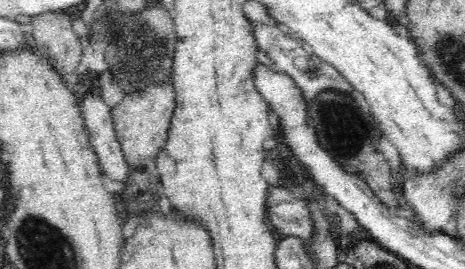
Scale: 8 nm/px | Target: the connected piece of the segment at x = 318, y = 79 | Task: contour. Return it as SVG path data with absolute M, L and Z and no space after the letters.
M267 19L267 21L247 20L257 47L264 53L268 53L268 57L273 59L277 69L287 72L289 76L297 81L296 84L303 89L303 95L305 95L307 101L313 99L315 94L321 90L335 89L348 94L357 91L355 84L351 83L351 80L338 67L315 54L315 50L311 48L311 45L307 44L301 37L296 37L284 24L273 21L273 19Z

